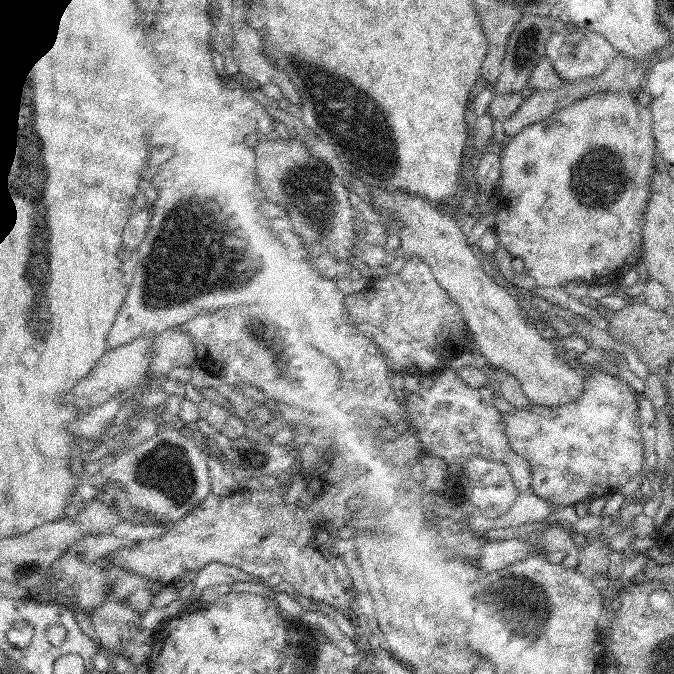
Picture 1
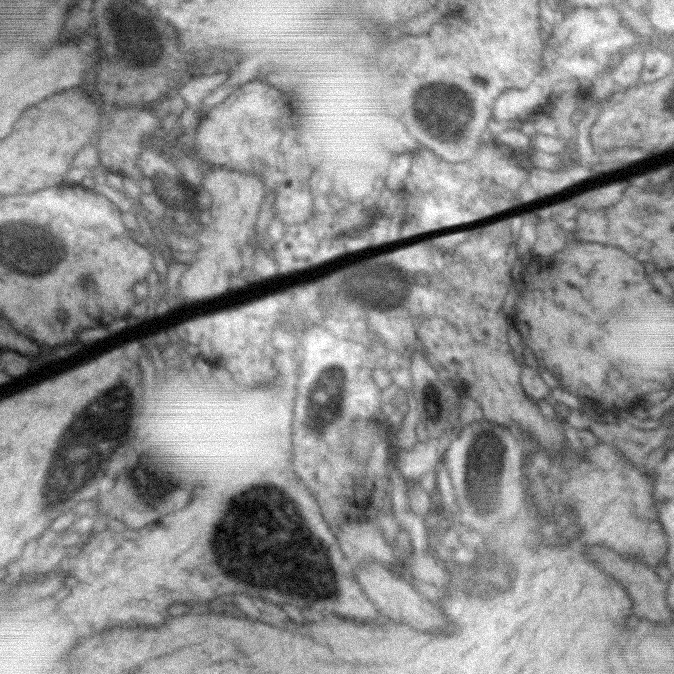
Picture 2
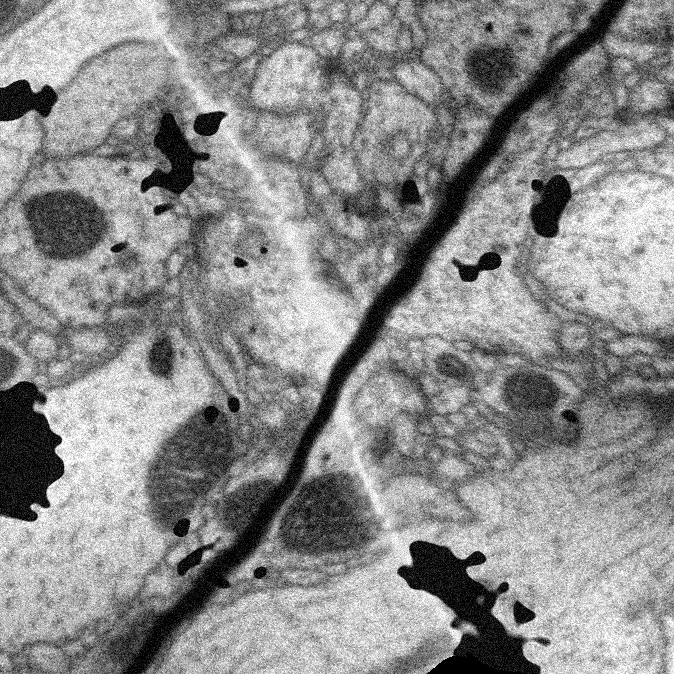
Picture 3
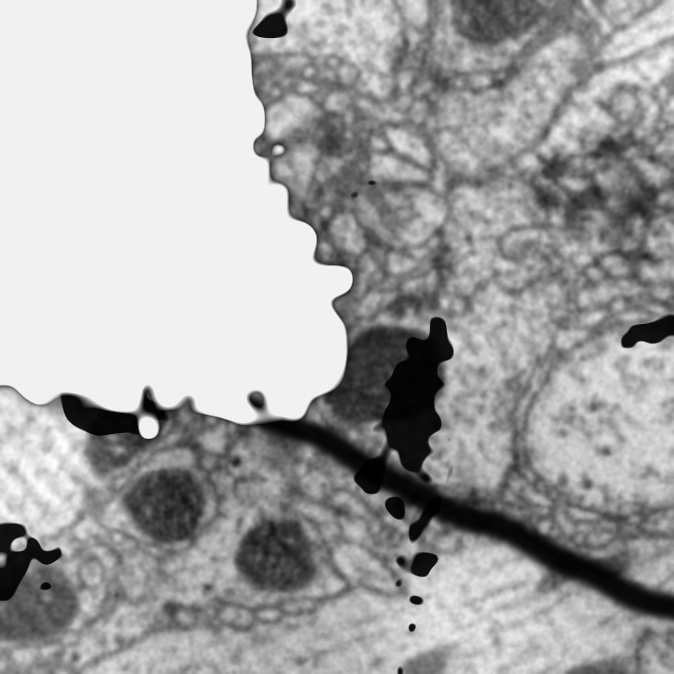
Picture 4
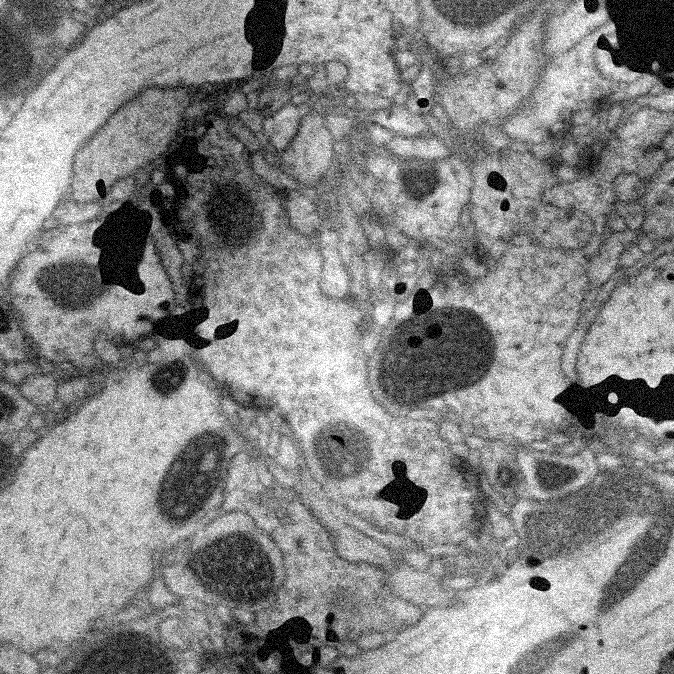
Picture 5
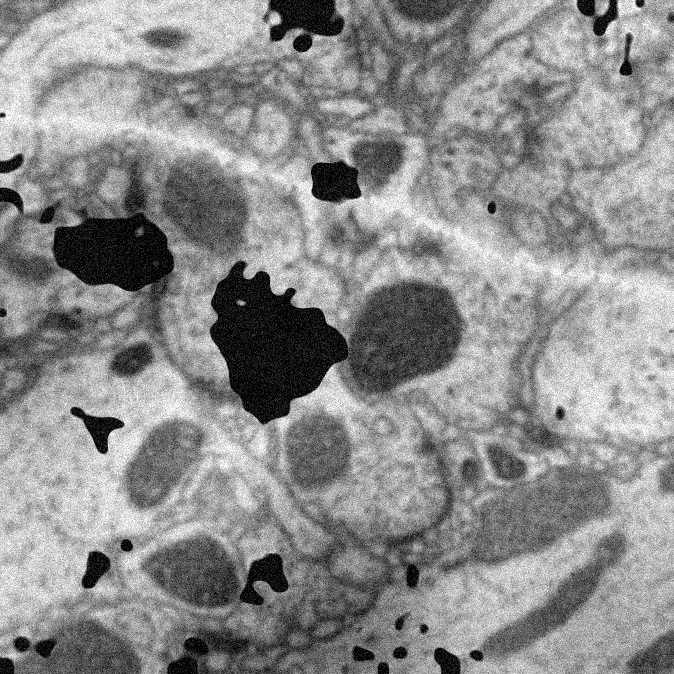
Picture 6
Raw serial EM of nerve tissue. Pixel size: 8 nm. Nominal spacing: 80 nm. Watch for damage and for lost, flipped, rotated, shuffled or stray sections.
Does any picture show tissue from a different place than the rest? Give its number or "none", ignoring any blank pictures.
none

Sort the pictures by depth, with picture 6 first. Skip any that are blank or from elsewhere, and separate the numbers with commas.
6, 5, 4, 3, 2, 1

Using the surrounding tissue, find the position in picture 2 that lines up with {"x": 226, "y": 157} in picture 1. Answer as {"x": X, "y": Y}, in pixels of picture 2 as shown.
{"x": 157, "y": 544}

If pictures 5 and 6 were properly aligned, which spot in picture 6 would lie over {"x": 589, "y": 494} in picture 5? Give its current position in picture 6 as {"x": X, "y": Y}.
{"x": 546, "y": 491}

